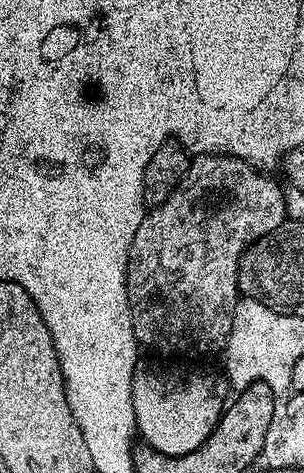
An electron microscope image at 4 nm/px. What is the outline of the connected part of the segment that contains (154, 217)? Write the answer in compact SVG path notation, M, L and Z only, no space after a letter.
M199 155L190 162L185 176L179 181L177 188L167 197L165 203L146 210L145 218L139 225L139 233L135 233L135 241L129 247L129 263L125 266L127 284L127 302L133 308L133 328L138 344L142 348L150 347L161 355L209 355L212 351L220 352L231 337L231 321L235 317L235 305L239 298L237 290L237 274L241 264L241 254L259 239L272 236L273 230L280 228L287 219L287 195L281 192L279 184L273 180L272 174L257 170L247 161L235 158L234 155Z

